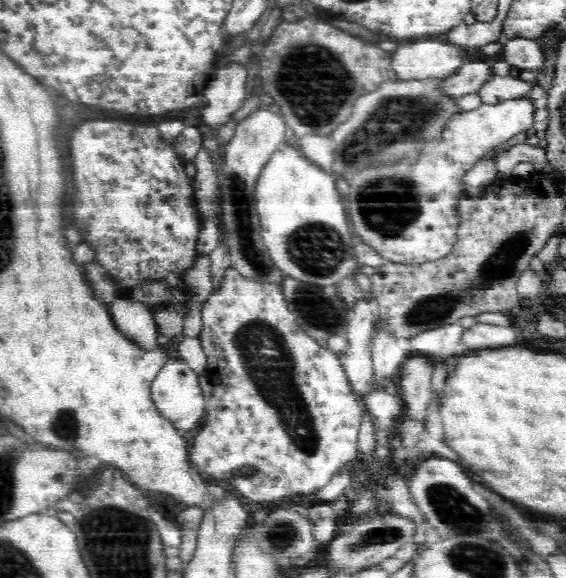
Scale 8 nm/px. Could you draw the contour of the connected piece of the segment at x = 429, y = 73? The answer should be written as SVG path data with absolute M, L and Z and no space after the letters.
M416 39L393 51L391 66L402 81L443 80L452 77L464 65L460 45L448 41Z

